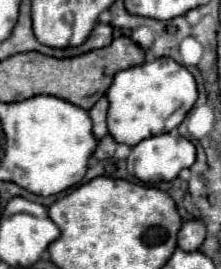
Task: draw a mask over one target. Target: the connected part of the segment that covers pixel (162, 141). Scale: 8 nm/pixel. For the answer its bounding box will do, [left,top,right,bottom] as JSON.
[126,135,195,183]

